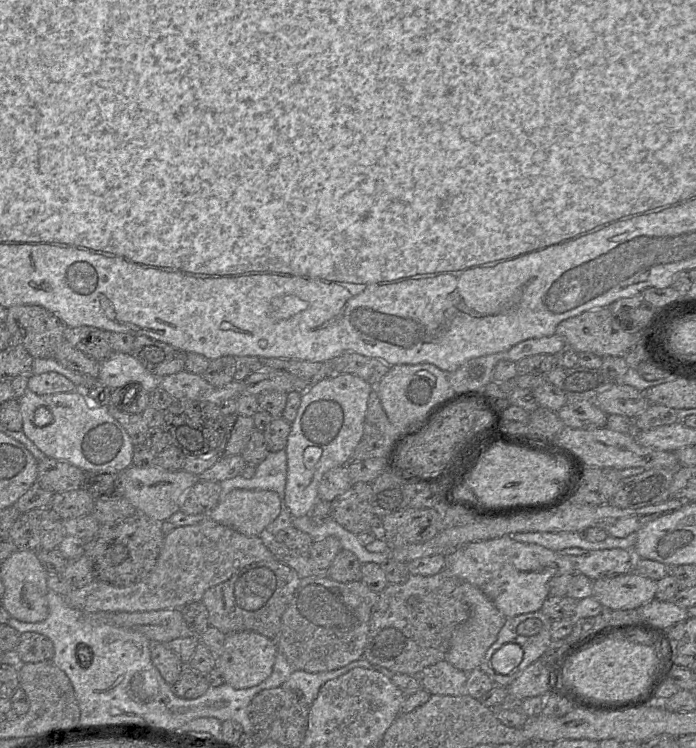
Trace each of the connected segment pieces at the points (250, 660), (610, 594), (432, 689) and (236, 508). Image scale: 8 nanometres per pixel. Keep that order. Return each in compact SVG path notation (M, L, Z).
M236 632L226 635L224 648L218 657L218 667L225 683L234 689L249 689L265 681L272 673L278 648L275 640L255 632Z
M635 572L593 580L592 596L605 609L637 609L656 598L657 581Z
M442 660L424 668L417 677L422 689L431 695L460 696L466 694L468 673Z
M235 489L218 503L208 517L244 535L263 537L266 528L278 517L280 511L281 501L274 491Z

